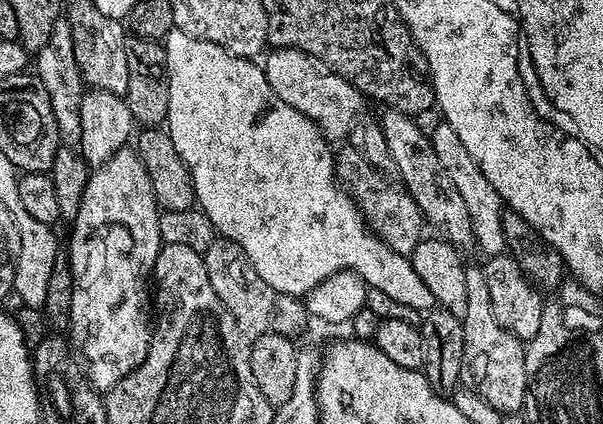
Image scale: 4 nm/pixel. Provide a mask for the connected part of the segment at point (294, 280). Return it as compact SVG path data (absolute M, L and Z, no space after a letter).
M174 27L166 34L163 43L167 54L167 78L169 79L167 131L171 142L175 142L175 150L179 150L179 158L183 158L183 162L191 174L196 203L201 211L207 214L207 218L211 218L218 233L224 239L235 242L241 247L243 254L247 254L251 266L255 266L259 278L263 278L263 282L267 282L267 286L288 296L304 298L309 292L315 290L317 284L336 272L353 269L362 276L368 287L384 290L390 298L395 298L395 302L404 302L405 305L411 306L423 314L434 307L434 298L427 290L427 286L424 285L423 278L416 274L406 257L395 254L395 250L391 250L379 236L370 232L364 216L357 209L357 203L353 201L352 196L337 179L337 167L333 164L334 145L319 130L319 126L315 122L311 122L311 118L307 118L307 114L299 114L299 110L295 110L295 106L287 106L287 102L283 102L283 98L279 98L279 94L275 94L275 90L271 90L265 77L264 67L256 59L248 56L236 56L223 50L223 46L215 46L215 42L207 42L203 38L191 38L191 34L183 34L183 30Z

